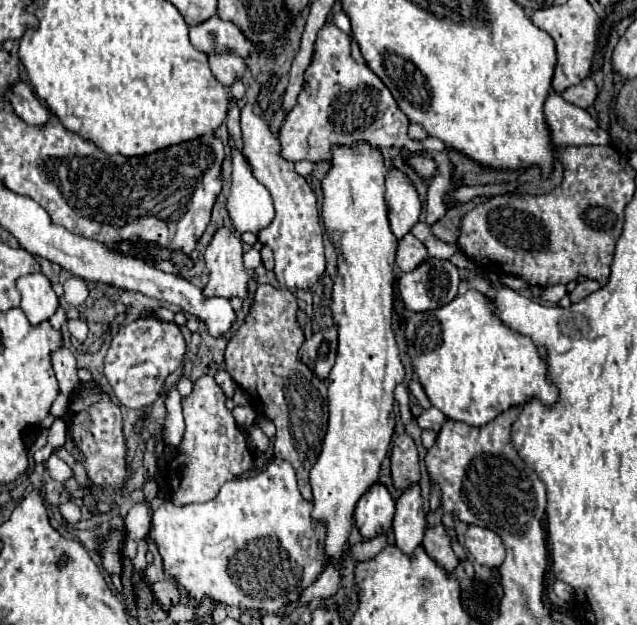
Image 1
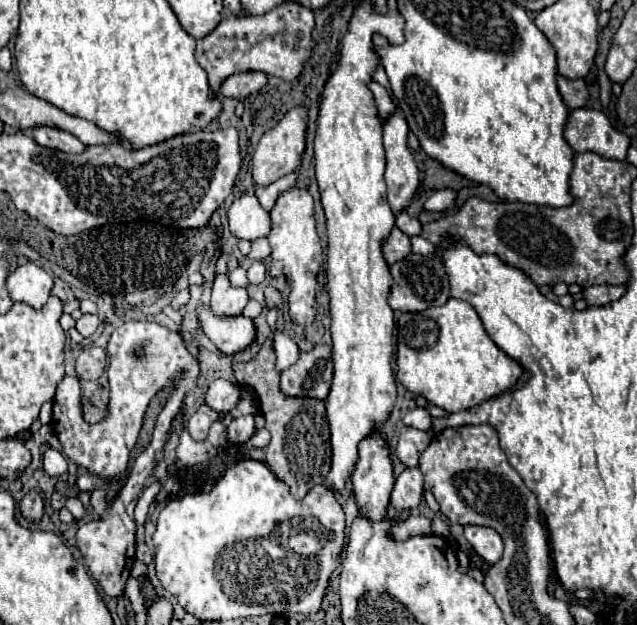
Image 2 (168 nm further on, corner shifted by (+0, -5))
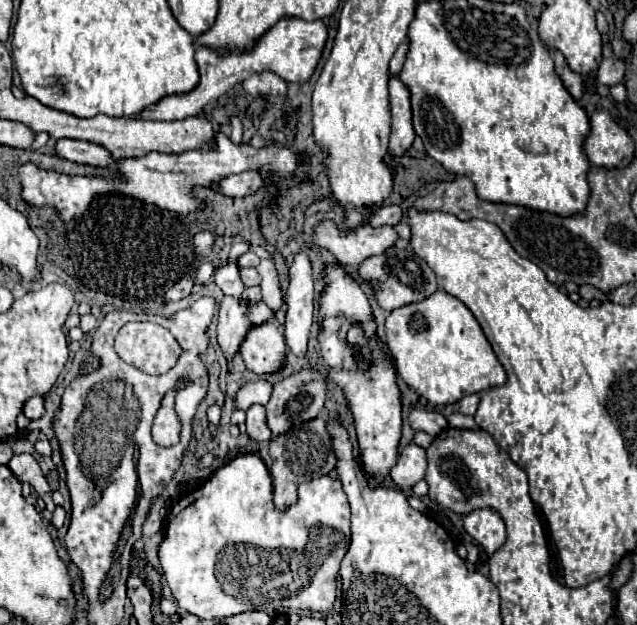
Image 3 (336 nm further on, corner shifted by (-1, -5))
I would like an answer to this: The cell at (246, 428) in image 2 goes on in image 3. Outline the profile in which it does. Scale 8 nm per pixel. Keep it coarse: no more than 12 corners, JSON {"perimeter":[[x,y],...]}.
{"perimeter":[[265,408],[247,410],[247,434],[261,442],[271,438]]}

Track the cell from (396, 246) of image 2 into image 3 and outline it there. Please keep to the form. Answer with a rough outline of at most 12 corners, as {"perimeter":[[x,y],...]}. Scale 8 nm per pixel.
{"perimeter":[[333,222],[315,226],[313,240],[343,268],[387,252],[399,240],[393,226],[365,224],[353,234]]}

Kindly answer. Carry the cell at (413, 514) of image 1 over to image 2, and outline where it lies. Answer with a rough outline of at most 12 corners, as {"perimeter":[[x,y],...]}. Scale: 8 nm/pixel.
{"perimeter":[[404,468],[390,502],[402,514],[422,498],[422,472]]}

